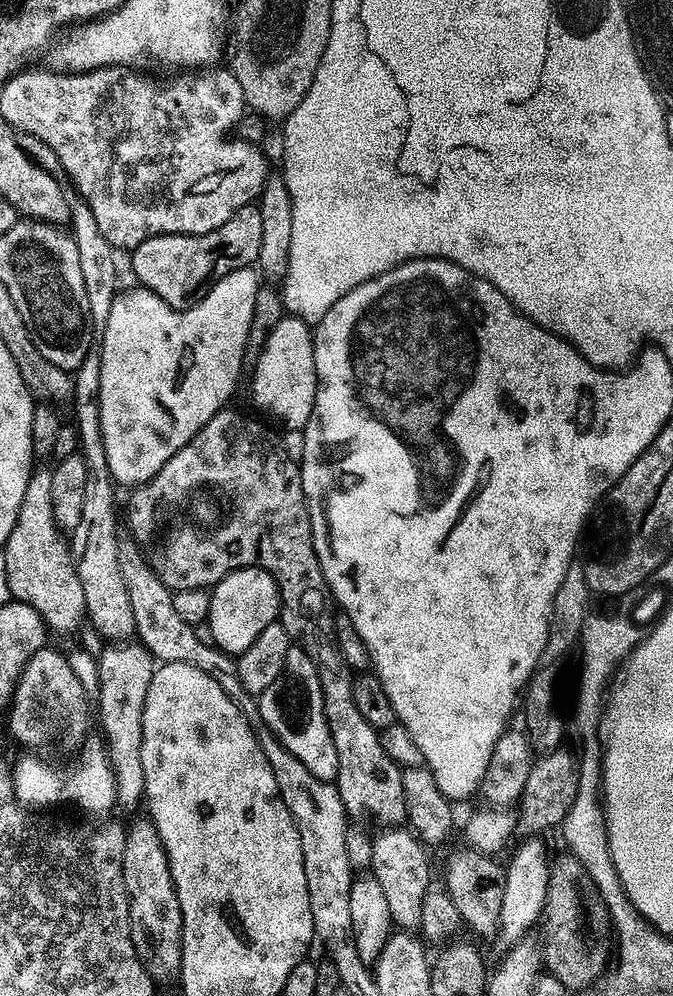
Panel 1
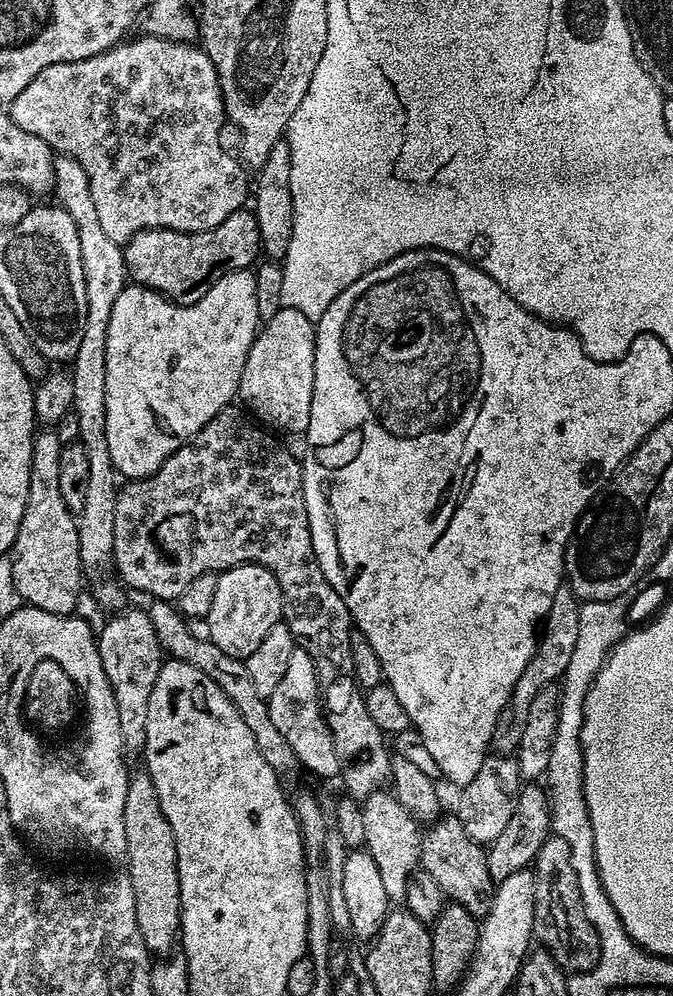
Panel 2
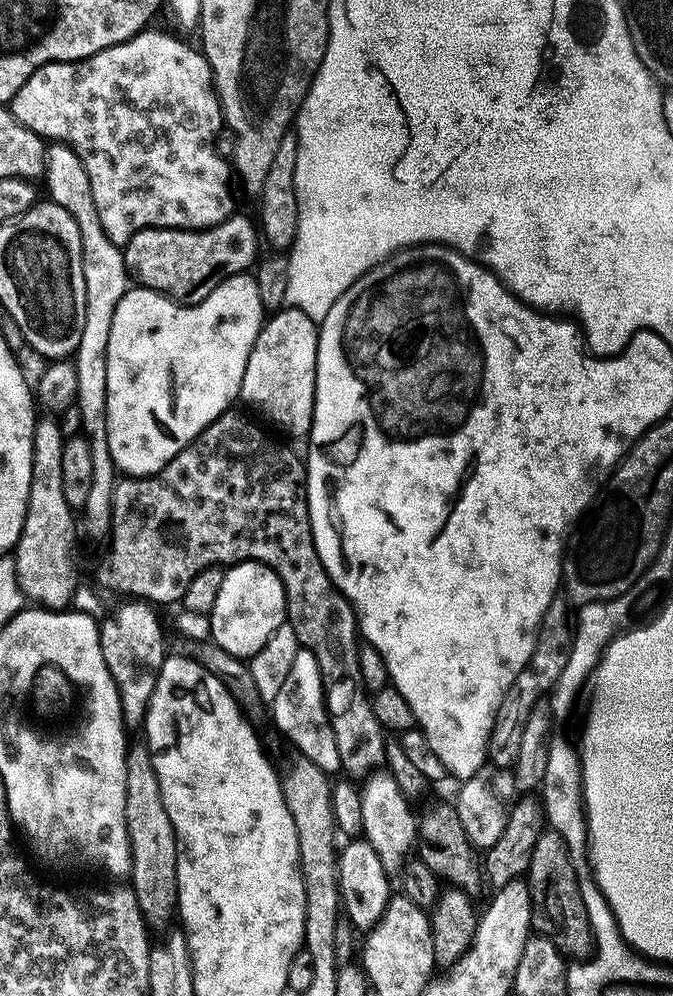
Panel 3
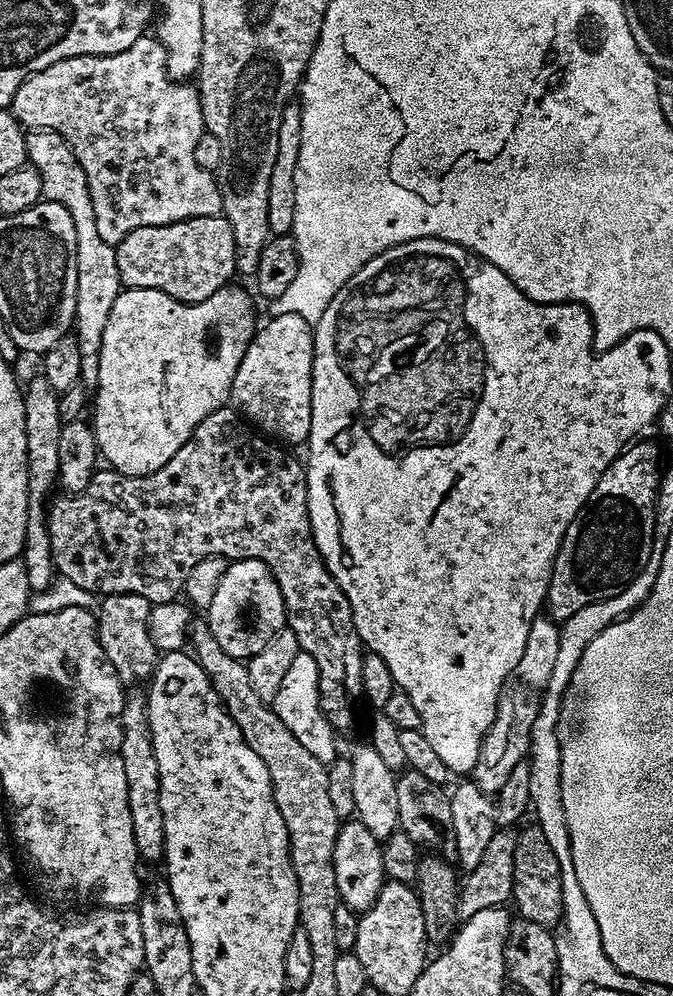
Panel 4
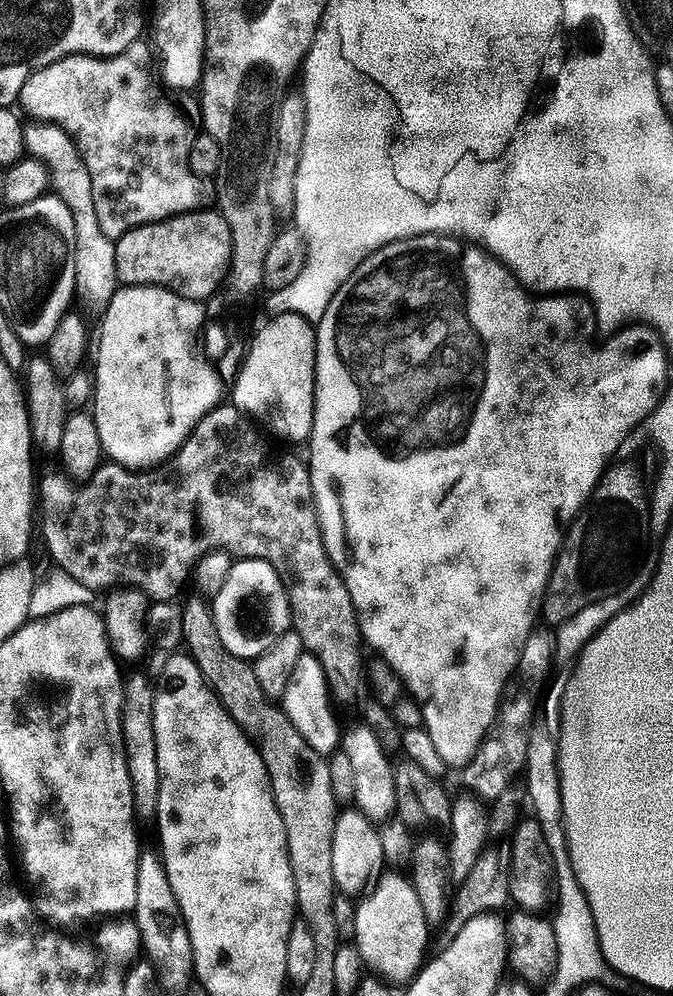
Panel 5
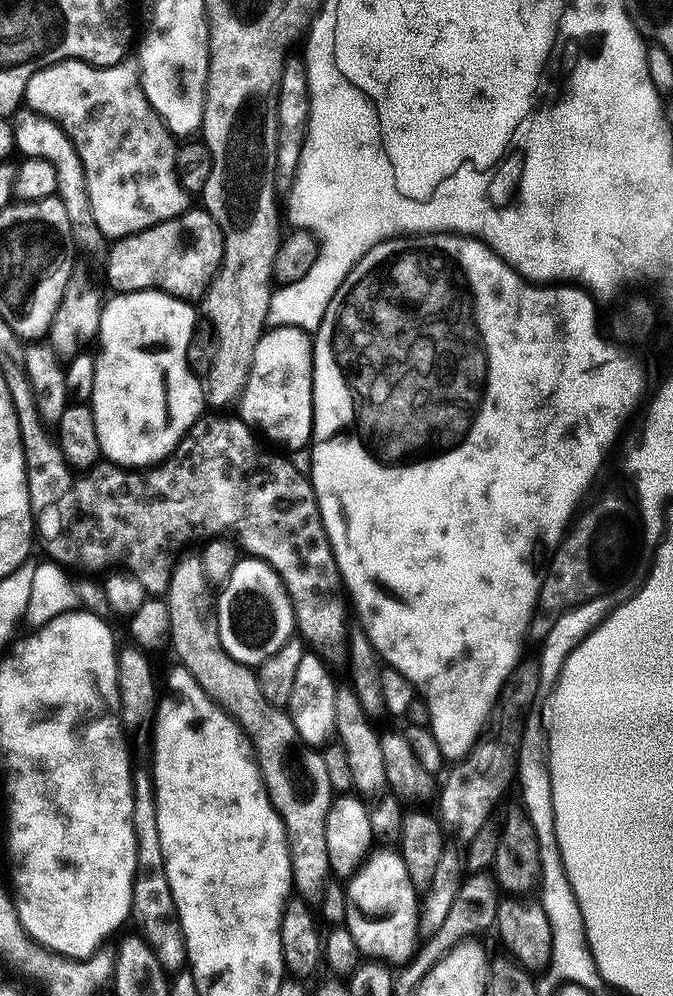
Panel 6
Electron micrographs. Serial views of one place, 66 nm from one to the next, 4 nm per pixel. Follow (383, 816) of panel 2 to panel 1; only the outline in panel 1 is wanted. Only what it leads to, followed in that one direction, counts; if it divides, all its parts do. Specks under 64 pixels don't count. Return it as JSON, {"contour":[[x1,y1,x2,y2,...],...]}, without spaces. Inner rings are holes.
{"contour":[[388,826,384,832,376,832,372,845,374,858,370,875,382,889,386,903,390,906,390,918,400,930,419,929,422,918,422,898,428,893,432,880,432,868,428,865,425,845,407,827]]}

